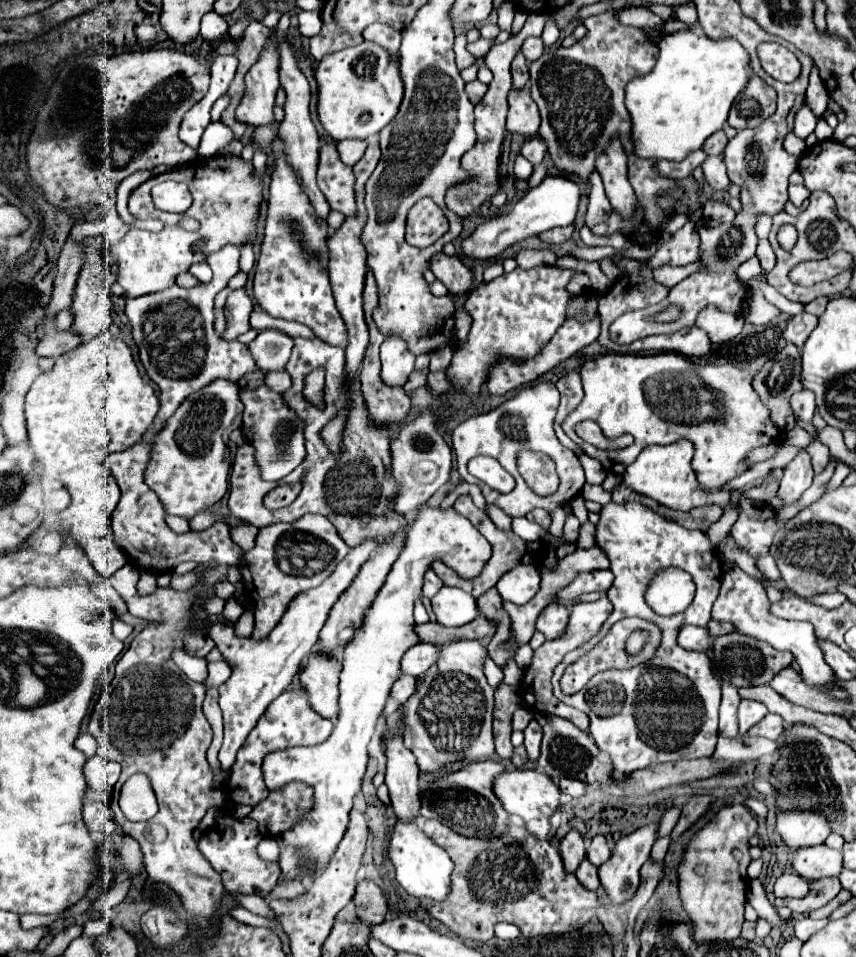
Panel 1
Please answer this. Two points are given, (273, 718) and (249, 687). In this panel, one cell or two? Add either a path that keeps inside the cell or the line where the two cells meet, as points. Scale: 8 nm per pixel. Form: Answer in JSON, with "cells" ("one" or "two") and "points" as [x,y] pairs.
{"cells":"two","points":[[244,745],[246,738],[255,729],[256,724],[263,717],[268,706],[276,698],[279,698],[280,694],[283,694],[290,688]]}

